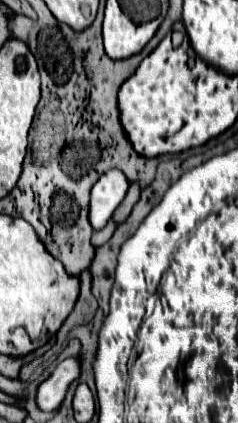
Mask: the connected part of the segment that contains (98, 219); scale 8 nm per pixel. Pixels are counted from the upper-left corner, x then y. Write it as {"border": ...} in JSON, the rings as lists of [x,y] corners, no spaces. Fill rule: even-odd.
{"border":[[[110,170],[98,178],[90,190],[90,214],[88,220],[94,230],[106,226],[114,210],[120,206],[128,190],[128,180],[120,170]]]}

